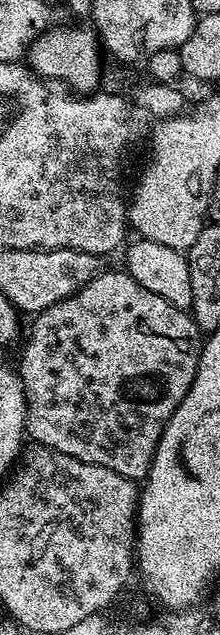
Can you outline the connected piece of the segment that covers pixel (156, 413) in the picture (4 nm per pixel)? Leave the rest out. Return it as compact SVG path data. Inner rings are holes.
M103 270L93 276L80 290L76 290L76 294L48 306L48 310L37 313L33 320L34 325L31 326L30 337L26 340L26 349L22 352L22 365L17 365L16 368L22 381L22 393L26 395L26 436L34 439L31 441L35 445L51 448L60 454L68 454L85 464L116 470L116 474L124 474L124 478L135 482L145 481L147 474L150 473L150 463L162 437L164 426L170 421L176 406L180 406L184 394L188 394L196 378L200 333L194 325L193 316L189 311L172 306L172 302L160 298L160 294L152 294L152 290L144 290L144 286L140 286L140 282L136 282L136 278L132 278L129 272Z

